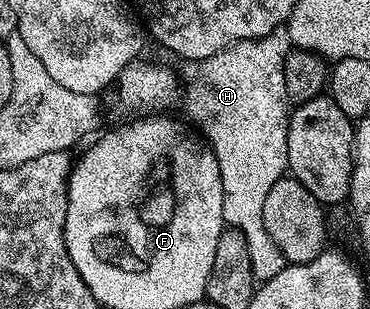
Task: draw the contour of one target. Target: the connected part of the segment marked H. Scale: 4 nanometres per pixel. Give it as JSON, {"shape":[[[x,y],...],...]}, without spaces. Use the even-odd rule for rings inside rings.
{"shape":[[[279,29],[259,39],[233,43],[231,47],[225,47],[212,57],[197,60],[193,65],[187,66],[190,68],[186,71],[185,118],[201,132],[205,142],[214,151],[224,185],[223,224],[244,233],[244,239],[248,241],[248,257],[252,260],[252,273],[259,284],[276,277],[276,273],[280,273],[288,265],[276,241],[272,241],[272,237],[268,237],[268,229],[264,229],[264,201],[268,198],[272,185],[276,185],[276,181],[284,178],[288,171],[286,162],[292,104],[286,98],[284,89],[284,57],[288,57],[291,49],[290,36],[285,30]]]}

